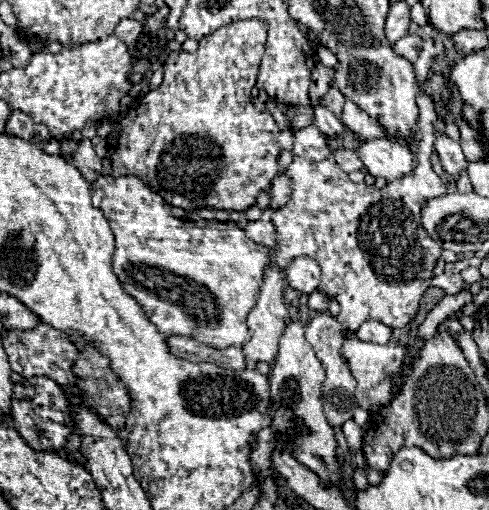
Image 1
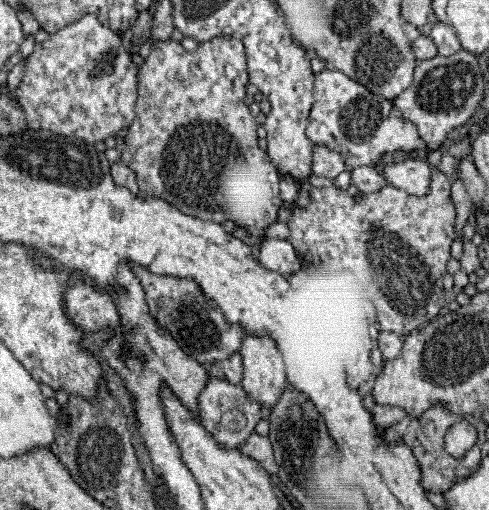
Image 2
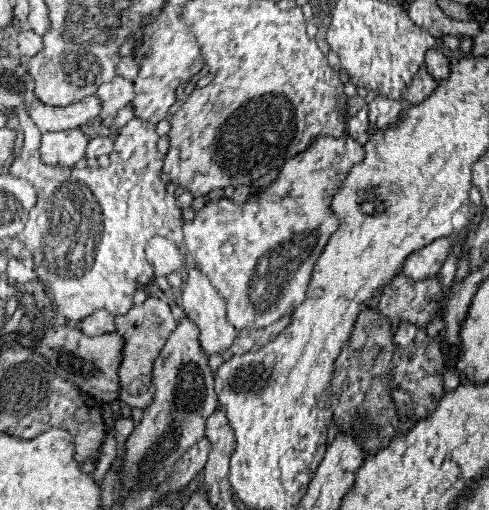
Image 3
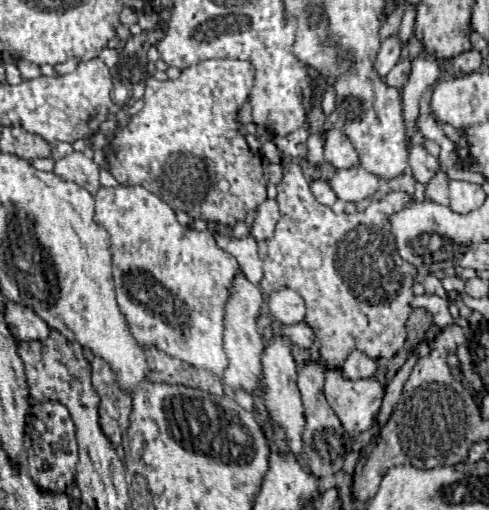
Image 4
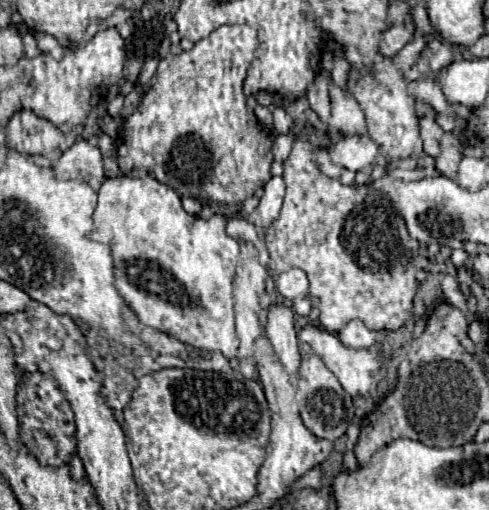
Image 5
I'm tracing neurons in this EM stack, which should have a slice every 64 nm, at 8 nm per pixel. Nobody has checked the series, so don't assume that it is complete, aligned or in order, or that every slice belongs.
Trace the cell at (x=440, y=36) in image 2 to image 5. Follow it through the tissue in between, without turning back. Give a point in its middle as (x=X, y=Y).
(x=488, y=46)

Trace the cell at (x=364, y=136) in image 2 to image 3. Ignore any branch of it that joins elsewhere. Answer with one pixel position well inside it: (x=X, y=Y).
(x=115, y=94)

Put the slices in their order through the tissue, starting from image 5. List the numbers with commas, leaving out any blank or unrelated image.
5, 4, 1, 3, 2

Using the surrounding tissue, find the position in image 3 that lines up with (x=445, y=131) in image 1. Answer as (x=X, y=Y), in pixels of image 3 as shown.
(x=10, y=117)

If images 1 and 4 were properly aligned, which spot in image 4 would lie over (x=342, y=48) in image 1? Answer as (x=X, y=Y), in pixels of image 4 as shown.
(x=339, y=84)

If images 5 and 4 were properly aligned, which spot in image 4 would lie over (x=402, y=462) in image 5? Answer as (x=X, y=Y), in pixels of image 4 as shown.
(x=395, y=489)

